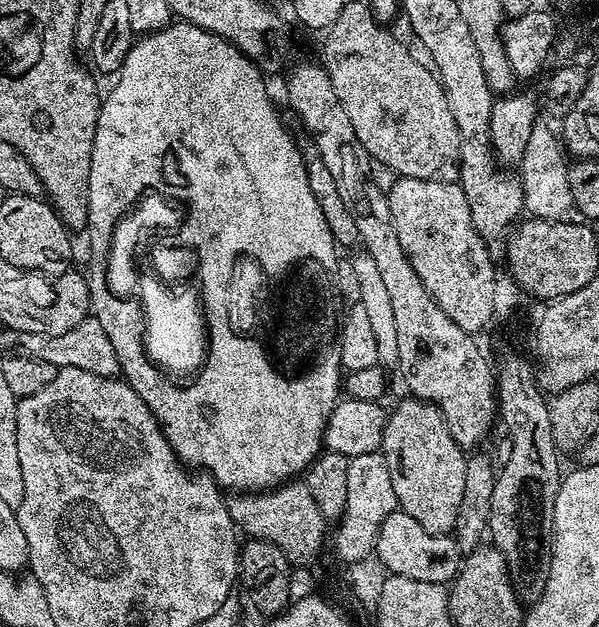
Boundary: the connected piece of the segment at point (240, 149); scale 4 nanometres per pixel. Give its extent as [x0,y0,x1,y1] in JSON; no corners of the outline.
[86,22,338,269]

